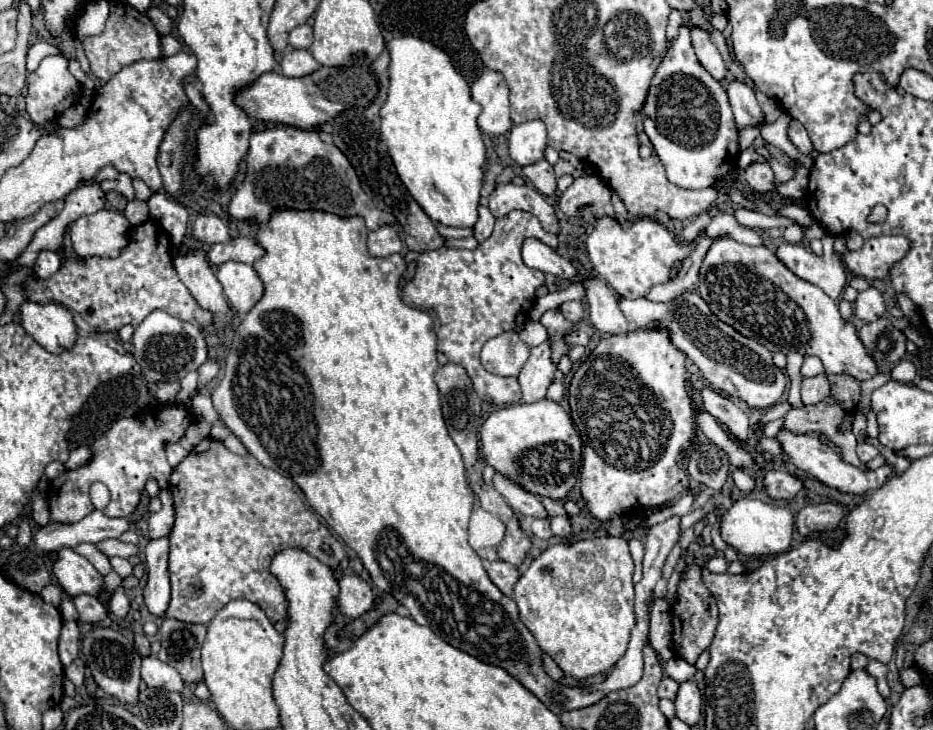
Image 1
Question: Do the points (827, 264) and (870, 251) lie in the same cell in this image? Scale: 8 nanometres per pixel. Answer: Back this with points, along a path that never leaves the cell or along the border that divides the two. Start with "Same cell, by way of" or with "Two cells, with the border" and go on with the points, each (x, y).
Two cells, with the border (834, 237), (834, 251), (837, 254), (839, 254), (839, 256), (841, 256), (841, 264), (845, 267), (845, 270), (848, 270), (848, 273), (850, 275)

